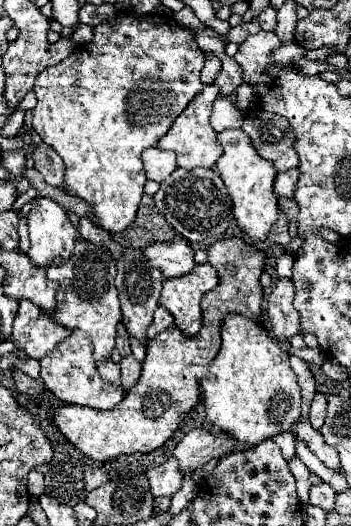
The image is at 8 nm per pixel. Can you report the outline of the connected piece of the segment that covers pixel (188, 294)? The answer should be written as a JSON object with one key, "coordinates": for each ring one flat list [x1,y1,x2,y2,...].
{"coordinates":[[195,265,191,273,175,279,165,279,159,305,175,317,175,325,185,335,201,331,201,297,217,285,217,271,213,265]]}

